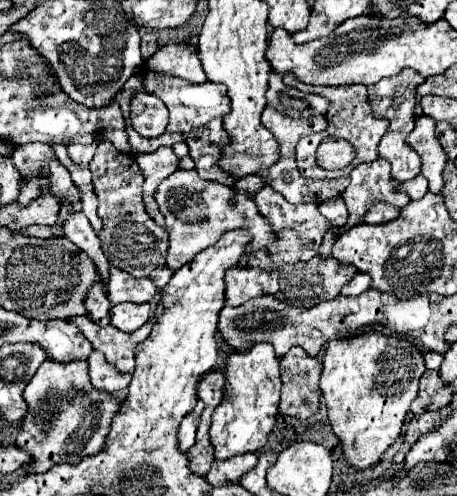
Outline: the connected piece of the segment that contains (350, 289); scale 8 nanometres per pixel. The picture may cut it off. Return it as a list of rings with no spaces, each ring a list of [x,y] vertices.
[[[357,274],[343,290],[341,290],[341,294],[347,294],[347,296],[357,296],[357,294],[361,294],[361,292],[365,292],[365,290],[369,290],[369,284],[371,284],[371,278],[369,278],[369,274]]]

